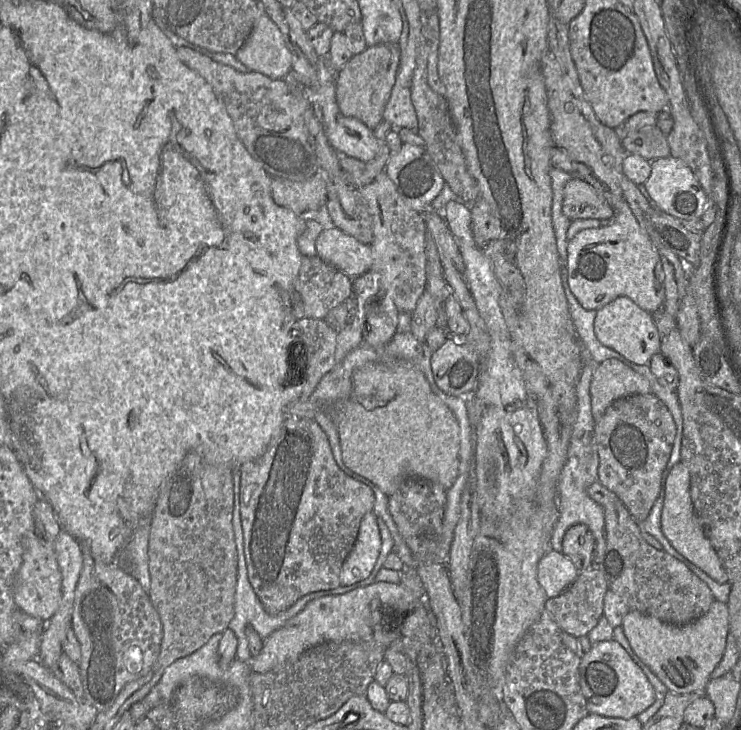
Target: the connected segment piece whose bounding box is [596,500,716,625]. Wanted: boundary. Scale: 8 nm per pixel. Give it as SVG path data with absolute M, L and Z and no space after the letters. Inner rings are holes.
M621 500L607 504L605 510L606 550L602 562L597 565L608 584L630 607L674 625L686 625L706 614L715 601L709 587L682 562L663 550L657 550L642 537L640 525L633 519Z

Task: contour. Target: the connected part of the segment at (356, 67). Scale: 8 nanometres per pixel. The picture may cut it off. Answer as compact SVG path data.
M390 42L367 46L361 53L354 55L336 75L336 101L340 114L357 118L374 130L383 121L384 109L396 82L399 60L399 44Z

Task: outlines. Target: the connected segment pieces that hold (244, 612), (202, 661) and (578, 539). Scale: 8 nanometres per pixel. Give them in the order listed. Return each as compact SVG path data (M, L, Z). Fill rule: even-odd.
M236 467L236 469L233 470L233 474L234 474L234 506L233 506L232 525L234 530L234 538L235 538L237 556L238 556L238 574L237 574L237 585L236 585L236 593L235 593L235 600L234 600L234 616L228 625L228 629L231 629L234 632L235 636L237 637L238 645L236 650L236 658L241 661L248 661L251 657L249 646L248 646L248 640L245 633L245 629L248 625L253 626L253 628L257 631L257 633L260 635L262 640L265 640L266 638L268 638L268 636L272 632L284 626L289 619L291 619L292 617L297 615L300 611L302 611L304 607L310 601L320 597L324 597L324 596L345 594L355 589L365 587L375 583L376 575L378 574L379 570L382 568L383 563L386 560L387 556L391 552L395 553L395 551L394 551L394 542L387 525L382 519L377 518L377 524L378 524L380 535L381 535L381 549L371 574L365 580L362 580L350 586L340 586L338 588L331 589L331 590L321 590L321 591L316 591L316 592L306 594L302 596L301 598L299 598L291 607L289 607L285 611L282 611L281 613L277 615L269 615L265 611L260 599L256 595L248 579L248 572L247 572L247 566L246 566L246 560L245 560L245 554L244 554L243 529L242 529L241 513L240 513L240 493L241 493L240 467Z
M216 633L198 650L192 654L179 658L171 663L164 671L160 681L155 685L154 690L159 690L161 696L165 700L165 703L169 703L175 690L179 685L190 676L199 676L204 678L216 685L216 682L220 682L220 678L223 676L223 670L228 667L220 667L219 665L219 654L218 646L222 638L221 633Z
M576 524L568 529L562 542L562 553L567 556L579 572L593 567L593 552L596 540L584 524Z

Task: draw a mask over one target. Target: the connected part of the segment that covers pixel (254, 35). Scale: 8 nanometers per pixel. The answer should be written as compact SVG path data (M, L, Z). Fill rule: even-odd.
M261 13L236 58L251 71L282 79L292 70L292 54L278 26Z

